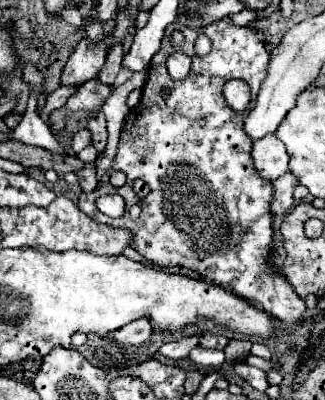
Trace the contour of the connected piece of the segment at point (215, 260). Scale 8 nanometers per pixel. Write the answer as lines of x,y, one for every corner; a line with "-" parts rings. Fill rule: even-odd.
230,18
212,22
202,30
184,28
180,22
166,26
162,48
150,62
142,98
126,116
112,168
102,176
94,192
80,194
78,206
96,222
130,228
134,232
132,248
148,262
180,266
206,280
230,286
238,296
262,304
268,314
294,330
306,304
286,282
284,270
272,266
272,182
264,180
254,168
250,156
252,140
242,128
244,118
256,102
258,88
266,78
268,62
270,54
264,46
264,34
256,28
234,26
-
176,30
184,34
184,42
178,48
192,58
192,70
184,80
172,80
164,64
172,52
172,32
-
200,34
212,40
212,50
206,56
196,56
194,50
-
234,78
244,80
252,90
252,100
244,112
232,110
222,94
224,84
-
114,170
122,170
128,176
128,182
118,190
108,182
-
136,178
148,184
148,196
138,198
134,194
132,182
-
116,192
126,202
126,214
122,218
104,216
94,200
-
134,204
142,208
140,220
136,222
128,216
128,208

